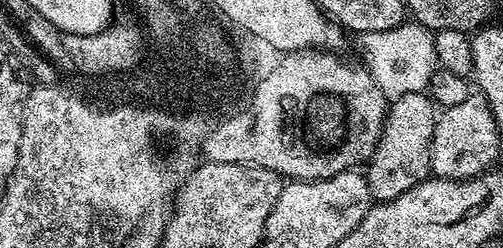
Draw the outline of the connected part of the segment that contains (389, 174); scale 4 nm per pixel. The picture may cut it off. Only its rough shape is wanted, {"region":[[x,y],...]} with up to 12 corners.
{"region":[[431,94],[391,100],[366,164],[389,203],[432,175]]}

